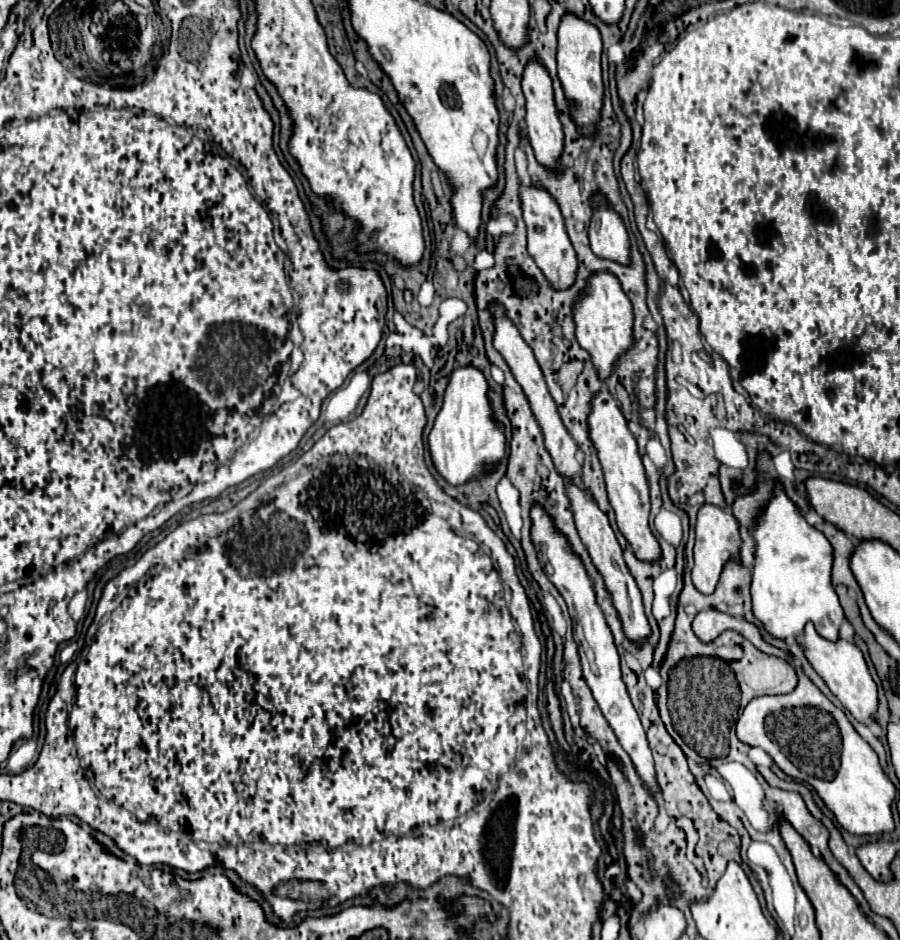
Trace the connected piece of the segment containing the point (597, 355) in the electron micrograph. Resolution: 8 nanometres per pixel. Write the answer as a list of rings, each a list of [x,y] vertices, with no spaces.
[[[596,272],[588,278],[586,296],[576,302],[574,308],[576,338],[580,346],[590,354],[594,370],[600,380],[610,378],[616,362],[634,346],[634,314],[628,296],[624,296],[620,282],[610,272]]]

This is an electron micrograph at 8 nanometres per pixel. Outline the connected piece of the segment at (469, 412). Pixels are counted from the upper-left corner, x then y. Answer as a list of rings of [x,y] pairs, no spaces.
[[[462,366],[452,372],[442,410],[428,434],[430,456],[440,476],[452,484],[462,486],[478,480],[490,472],[492,466],[502,462],[506,454],[504,426],[492,418],[492,406],[488,398],[488,382],[476,366]]]

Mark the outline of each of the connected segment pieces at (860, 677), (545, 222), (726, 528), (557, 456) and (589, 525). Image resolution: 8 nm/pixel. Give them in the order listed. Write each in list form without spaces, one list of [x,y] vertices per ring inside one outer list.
[[[808,624],[808,628],[804,628],[804,654],[808,658],[808,662],[814,666],[814,670],[822,676],[822,680],[826,682],[826,686],[832,690],[832,694],[840,700],[840,704],[858,720],[858,722],[866,722],[870,718],[876,716],[878,710],[878,688],[874,678],[868,672],[866,660],[860,652],[858,646],[846,642],[846,640],[824,640],[814,628],[812,624]]]
[[[520,186],[520,196],[522,196],[522,210],[524,210],[524,220],[528,226],[528,254],[536,262],[536,266],[544,272],[546,280],[554,290],[566,290],[574,284],[576,272],[578,272],[578,258],[574,252],[572,242],[568,240],[566,228],[564,228],[564,218],[560,214],[558,204],[554,198],[536,186]]]
[[[704,504],[698,510],[698,520],[696,520],[696,546],[694,546],[694,562],[696,564],[692,568],[694,586],[702,594],[712,594],[726,560],[736,556],[740,552],[740,548],[742,548],[742,538],[740,538],[740,528],[738,528],[734,514],[726,508]]]
[[[492,304],[492,316],[494,316],[494,322],[496,322],[496,334],[494,334],[494,348],[502,354],[502,358],[508,362],[516,382],[522,386],[528,402],[530,402],[530,408],[536,416],[536,422],[540,424],[542,428],[542,434],[544,434],[544,446],[546,450],[550,452],[552,460],[554,460],[554,466],[558,470],[558,474],[566,480],[566,482],[572,482],[574,486],[582,486],[582,464],[576,460],[576,440],[570,436],[570,432],[566,430],[566,426],[562,424],[562,418],[558,414],[558,408],[556,408],[556,402],[552,400],[550,392],[548,392],[548,386],[544,382],[544,374],[540,370],[540,366],[536,364],[536,358],[534,358],[534,352],[532,348],[528,348],[528,344],[524,342],[524,338],[520,336],[518,328],[504,316],[504,312],[500,312],[500,308],[496,308],[496,304]]]
[[[566,488],[568,492],[568,498],[572,500],[572,508],[574,508],[574,520],[576,520],[576,528],[578,528],[578,534],[592,558],[592,564],[596,566],[596,570],[600,572],[602,580],[604,580],[604,586],[606,590],[610,592],[612,596],[612,602],[614,602],[614,608],[620,616],[620,622],[622,622],[622,630],[624,630],[624,636],[630,640],[630,642],[636,642],[638,646],[644,644],[644,640],[652,634],[650,630],[650,624],[648,624],[648,618],[644,614],[644,606],[642,606],[642,596],[640,596],[640,590],[636,586],[636,580],[632,578],[632,574],[628,572],[626,564],[624,564],[624,558],[622,558],[622,550],[620,550],[620,544],[614,536],[614,530],[610,528],[608,524],[608,518],[604,516],[604,512],[600,512],[600,508],[596,508],[596,504],[592,504],[592,498],[588,496],[588,492],[584,488]]]

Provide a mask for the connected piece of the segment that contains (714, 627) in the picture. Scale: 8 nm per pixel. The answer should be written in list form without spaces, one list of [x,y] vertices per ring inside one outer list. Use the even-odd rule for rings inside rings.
[[[702,610],[696,614],[694,622],[692,622],[692,630],[694,634],[704,642],[704,644],[710,644],[714,642],[724,630],[736,630],[738,634],[742,634],[744,638],[748,638],[760,652],[764,654],[772,654],[772,656],[780,656],[780,658],[786,658],[790,660],[788,654],[784,654],[782,650],[776,650],[774,646],[766,644],[762,638],[760,638],[760,632],[754,624],[750,624],[748,620],[744,618],[734,618],[726,612],[720,612],[720,610]]]

